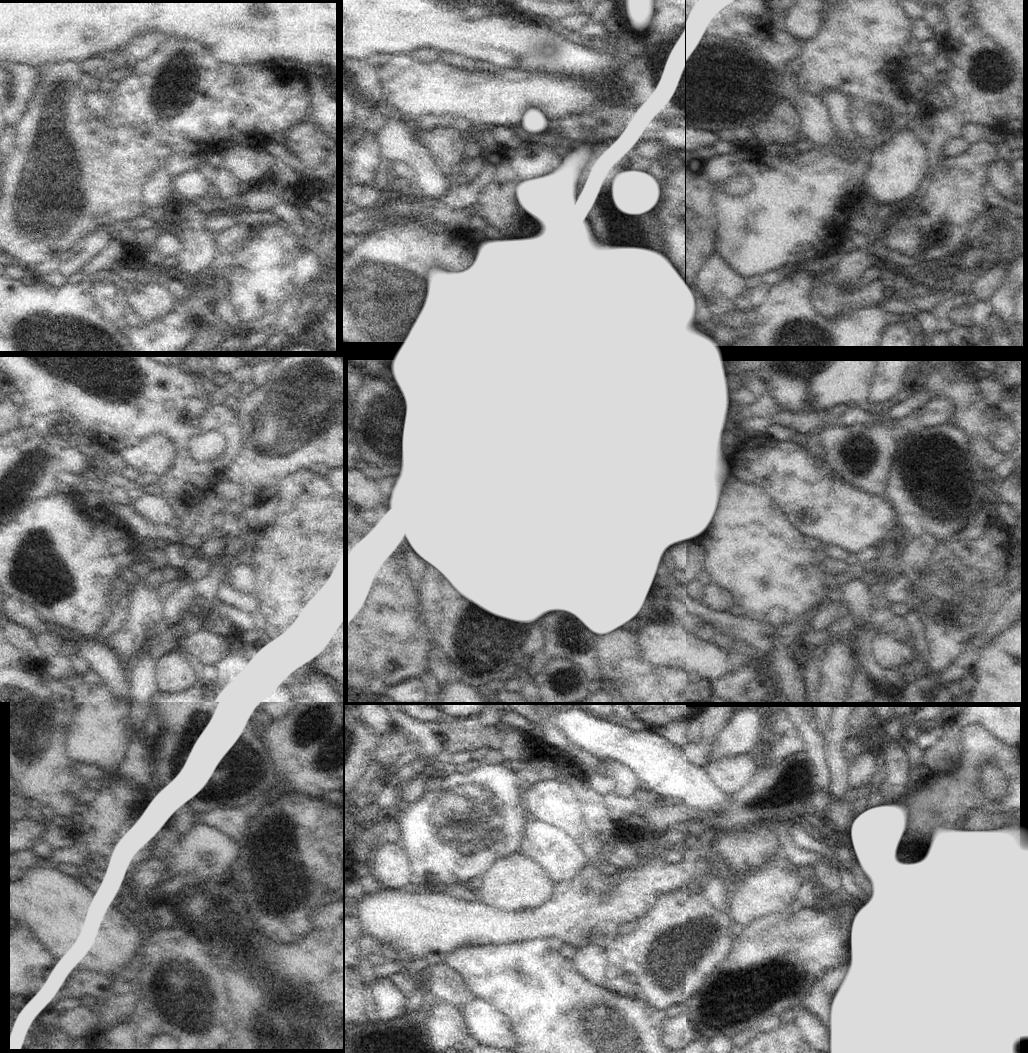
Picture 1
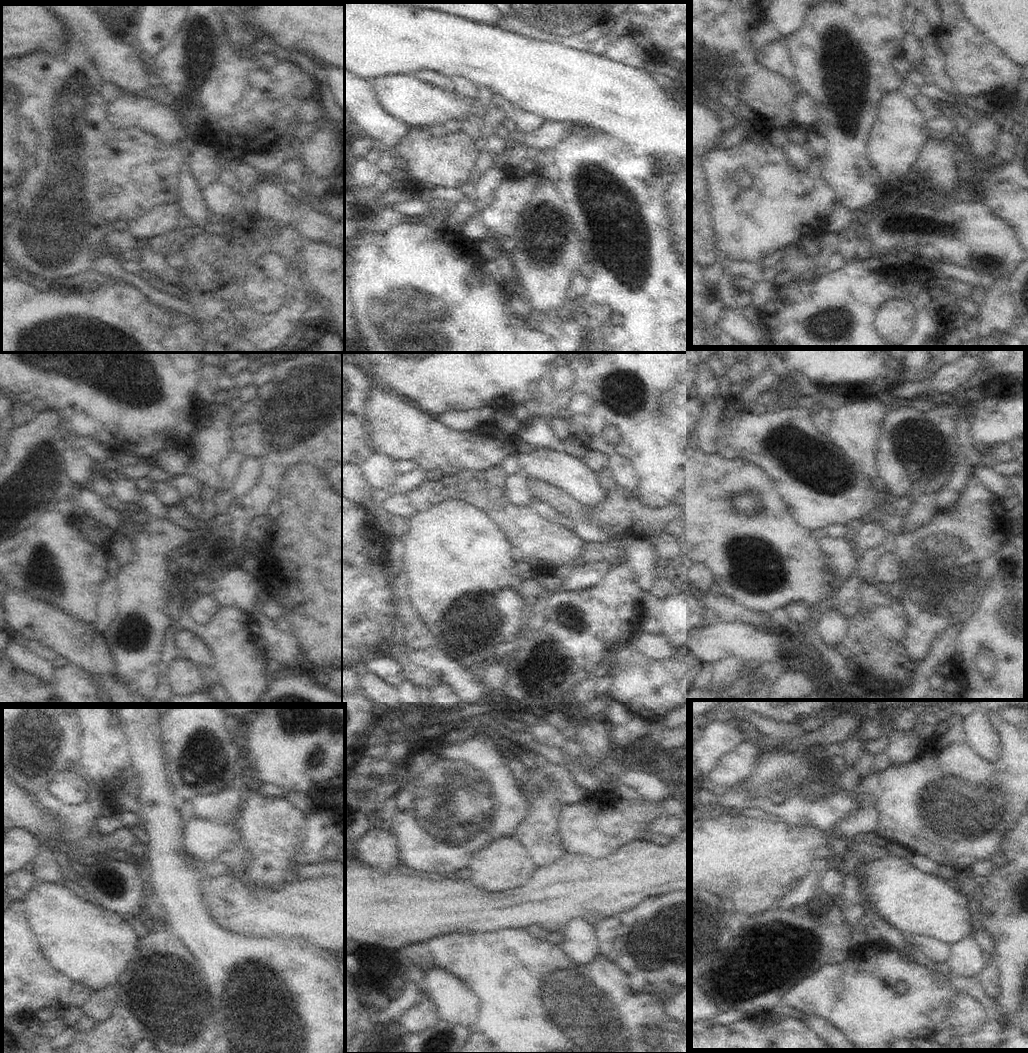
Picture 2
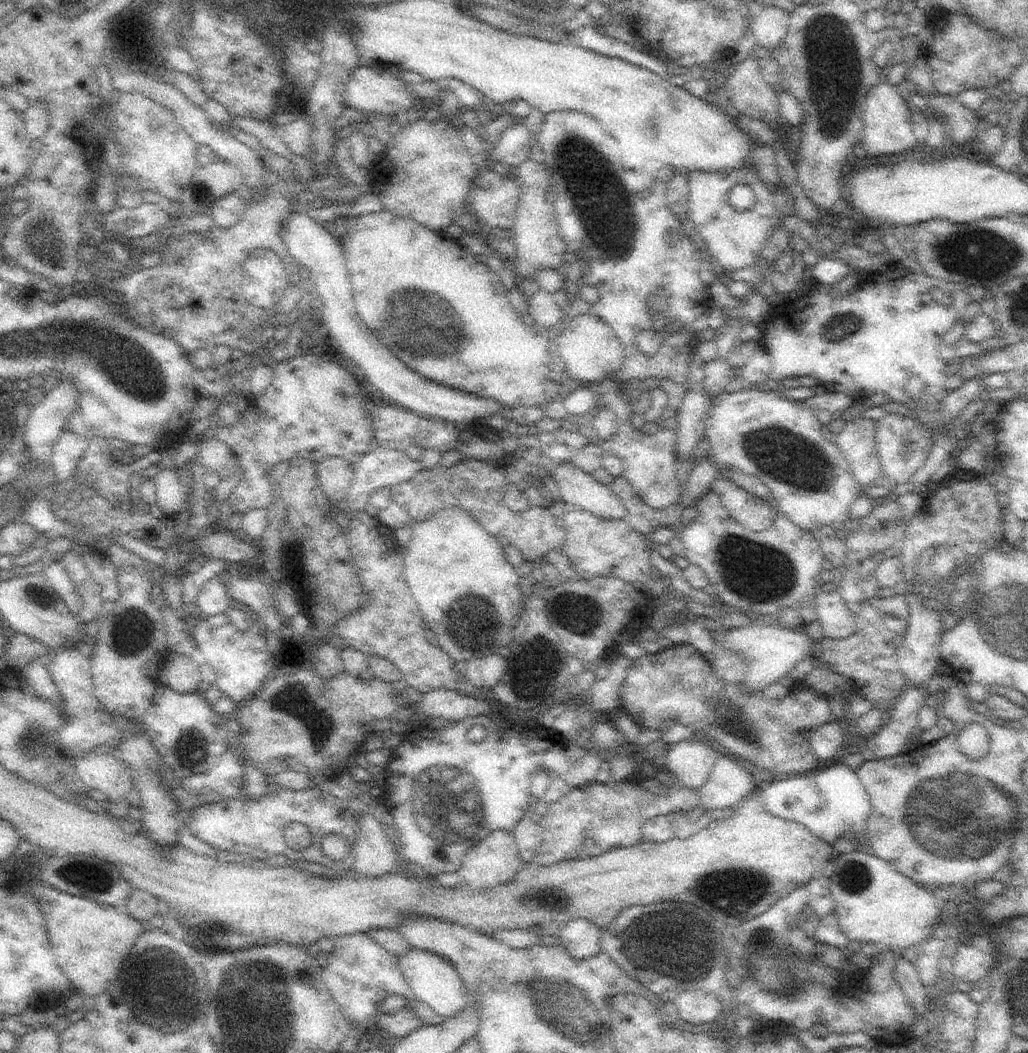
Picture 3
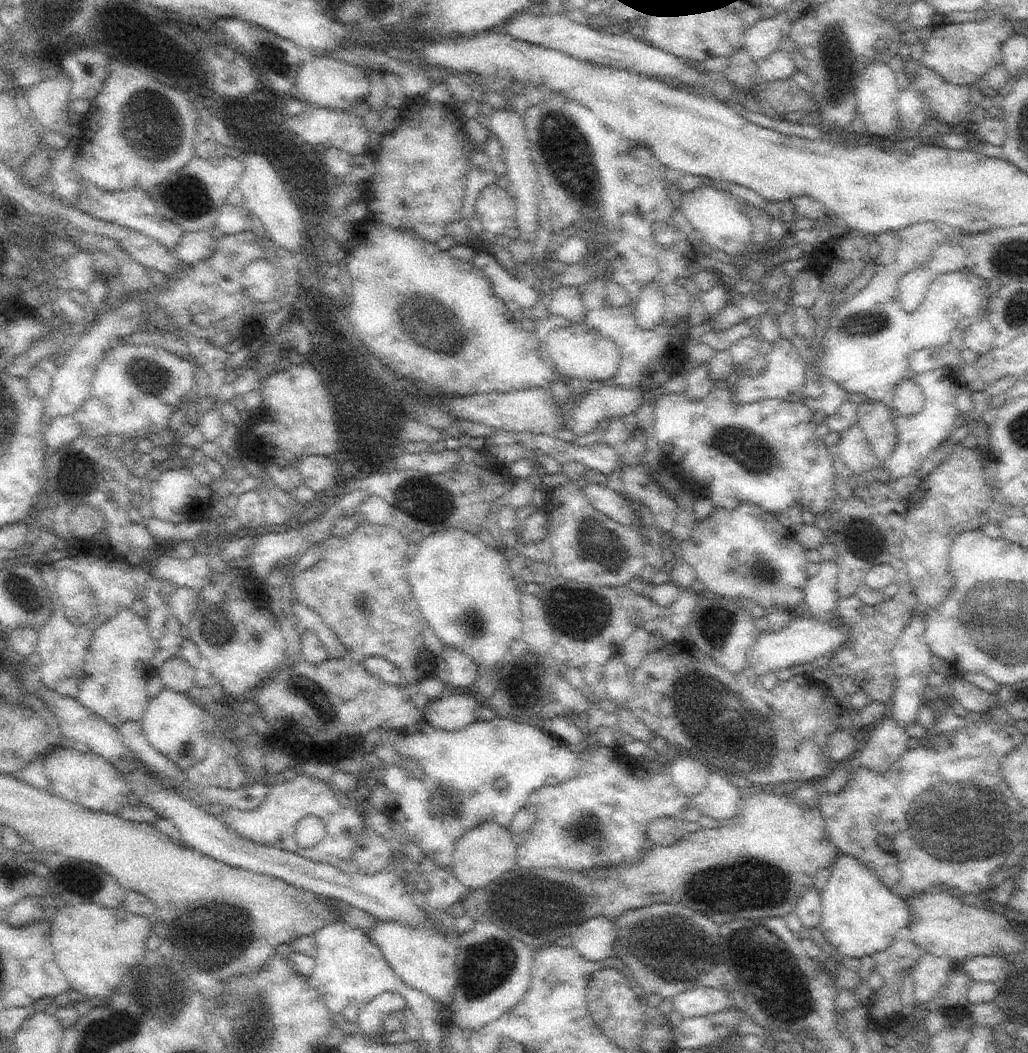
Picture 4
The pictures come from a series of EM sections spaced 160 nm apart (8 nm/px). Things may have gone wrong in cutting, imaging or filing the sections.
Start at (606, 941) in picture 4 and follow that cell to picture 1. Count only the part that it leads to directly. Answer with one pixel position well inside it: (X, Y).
(590, 960)

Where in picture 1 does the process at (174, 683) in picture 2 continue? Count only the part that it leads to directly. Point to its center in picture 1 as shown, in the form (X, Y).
(175, 673)

